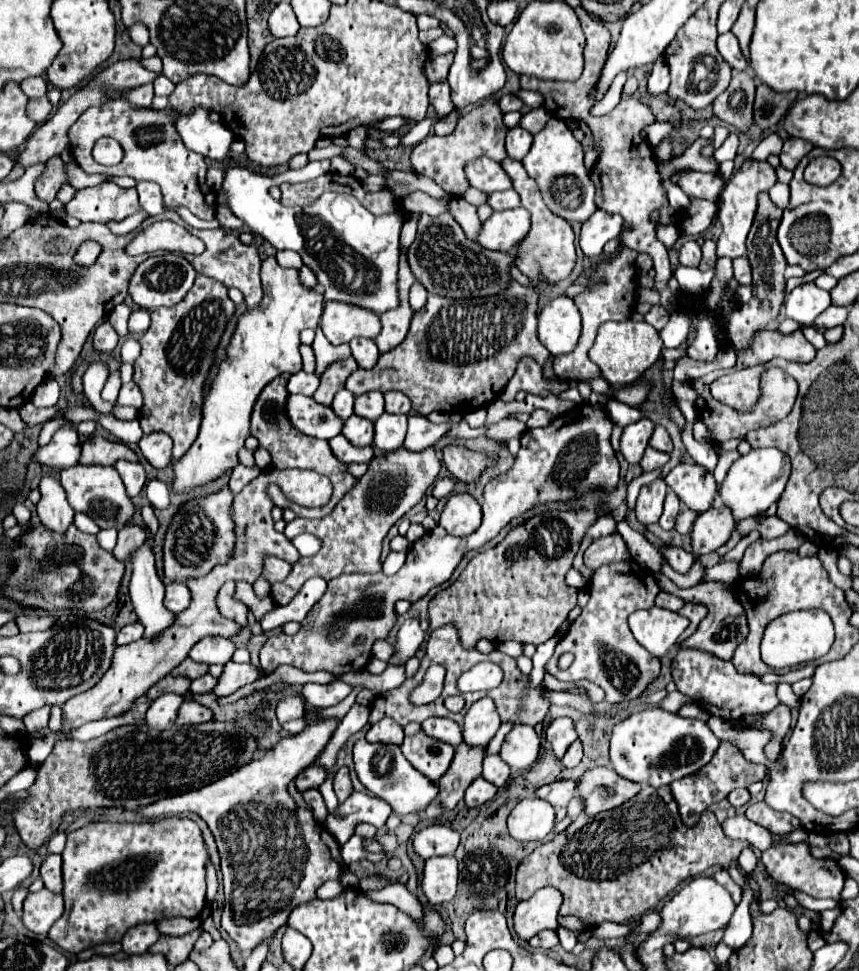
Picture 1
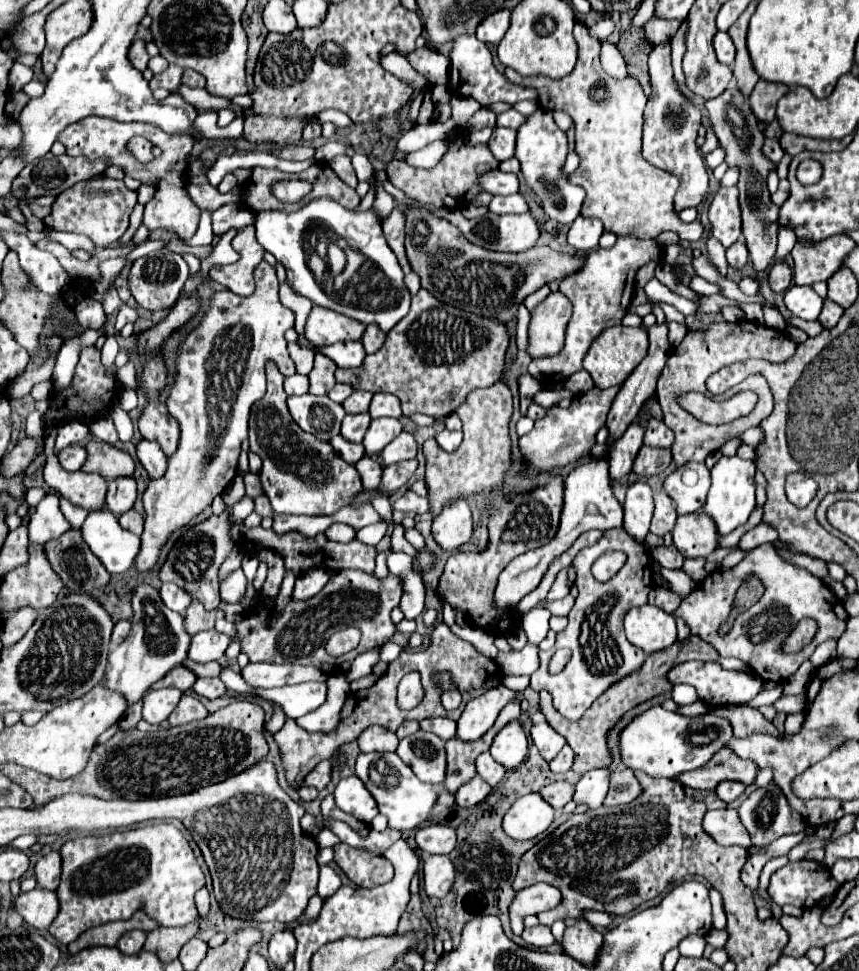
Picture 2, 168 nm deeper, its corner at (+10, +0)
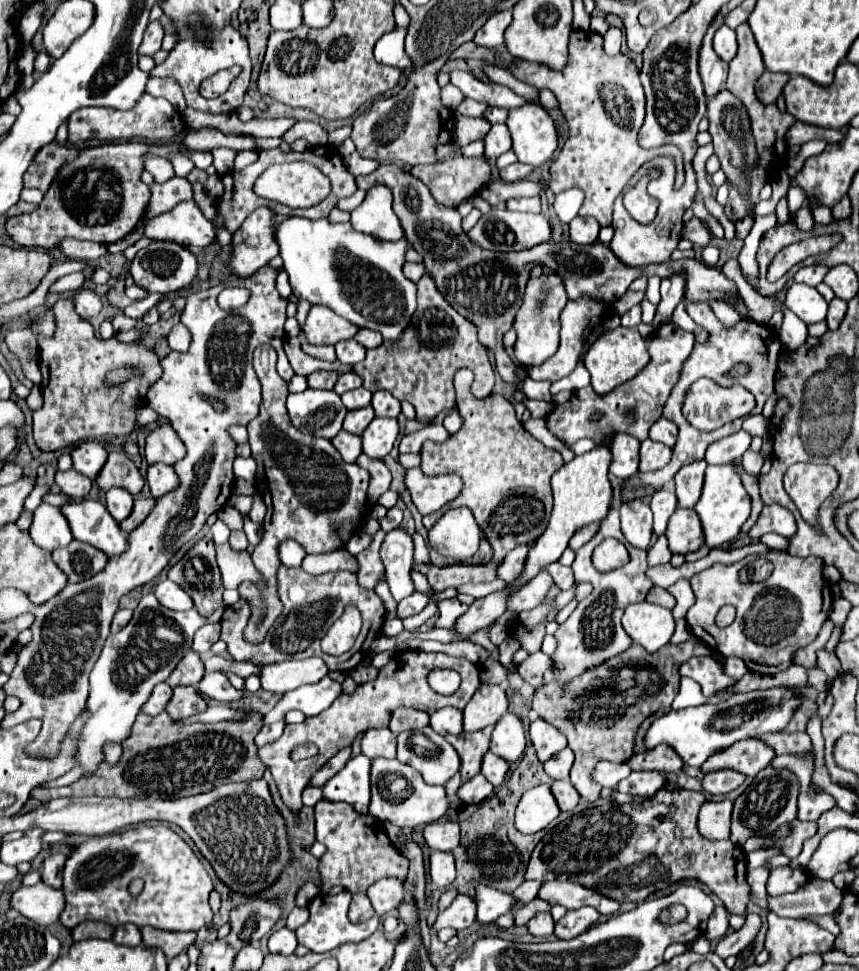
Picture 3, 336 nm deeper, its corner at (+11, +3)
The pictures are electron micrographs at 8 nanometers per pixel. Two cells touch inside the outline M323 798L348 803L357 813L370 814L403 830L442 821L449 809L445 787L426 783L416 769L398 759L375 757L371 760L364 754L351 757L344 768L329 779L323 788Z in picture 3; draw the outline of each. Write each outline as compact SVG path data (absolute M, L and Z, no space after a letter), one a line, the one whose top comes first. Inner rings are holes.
M364 754L356 755L346 762L346 765L339 773L336 773L324 785L323 798L326 800L348 803L353 809L360 814L369 814L371 802L371 785L370 785L371 759Z
M375 757L371 760L370 785L369 814L403 830L406 830L405 827L411 830L437 820L442 821L449 809L445 787L426 783L416 769L395 758Z

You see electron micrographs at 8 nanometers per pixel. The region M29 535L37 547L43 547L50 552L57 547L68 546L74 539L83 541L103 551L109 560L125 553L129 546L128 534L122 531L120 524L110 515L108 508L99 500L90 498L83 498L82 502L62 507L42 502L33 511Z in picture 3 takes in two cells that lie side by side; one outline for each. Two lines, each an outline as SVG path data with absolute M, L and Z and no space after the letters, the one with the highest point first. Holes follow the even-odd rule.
M83 498L82 502L62 506L61 509L77 541L100 549L109 560L127 551L128 534L122 531L120 524L99 500Z
M45 502L33 511L29 535L37 547L43 547L50 552L57 547L68 546L74 540L61 507Z

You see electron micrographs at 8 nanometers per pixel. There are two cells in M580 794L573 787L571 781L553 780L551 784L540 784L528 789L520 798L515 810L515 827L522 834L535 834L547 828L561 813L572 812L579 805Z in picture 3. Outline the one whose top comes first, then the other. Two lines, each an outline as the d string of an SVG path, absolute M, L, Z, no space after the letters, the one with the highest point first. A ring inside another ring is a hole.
M569 779L553 780L550 787L560 811L572 812L579 805L581 796Z
M550 784L528 789L515 810L515 827L522 834L535 834L547 828L561 811L552 795Z

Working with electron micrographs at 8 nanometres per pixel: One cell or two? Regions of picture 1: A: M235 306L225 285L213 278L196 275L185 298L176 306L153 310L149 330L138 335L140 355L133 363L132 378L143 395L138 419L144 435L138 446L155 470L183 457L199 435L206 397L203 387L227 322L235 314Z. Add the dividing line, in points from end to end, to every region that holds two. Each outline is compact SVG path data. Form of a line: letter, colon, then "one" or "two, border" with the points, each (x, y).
A: two, border (144, 435), (152, 431), (165, 432), (172, 441), (171, 454), (173, 461)

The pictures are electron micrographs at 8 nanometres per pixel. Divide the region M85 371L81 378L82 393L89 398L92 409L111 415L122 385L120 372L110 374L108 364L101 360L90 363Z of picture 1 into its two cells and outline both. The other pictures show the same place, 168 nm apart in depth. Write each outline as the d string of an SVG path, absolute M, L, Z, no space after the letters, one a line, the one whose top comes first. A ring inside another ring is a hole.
M97 360L90 363L88 369L85 371L81 378L83 385L82 393L89 398L92 409L104 415L111 415L115 406L111 402L106 402L101 398L103 386L110 375L108 364Z
M113 371L113 373L109 375L109 378L107 378L103 386L101 398L106 402L111 402L113 405L116 405L116 400L118 398L121 385L122 383L120 380L120 372Z

